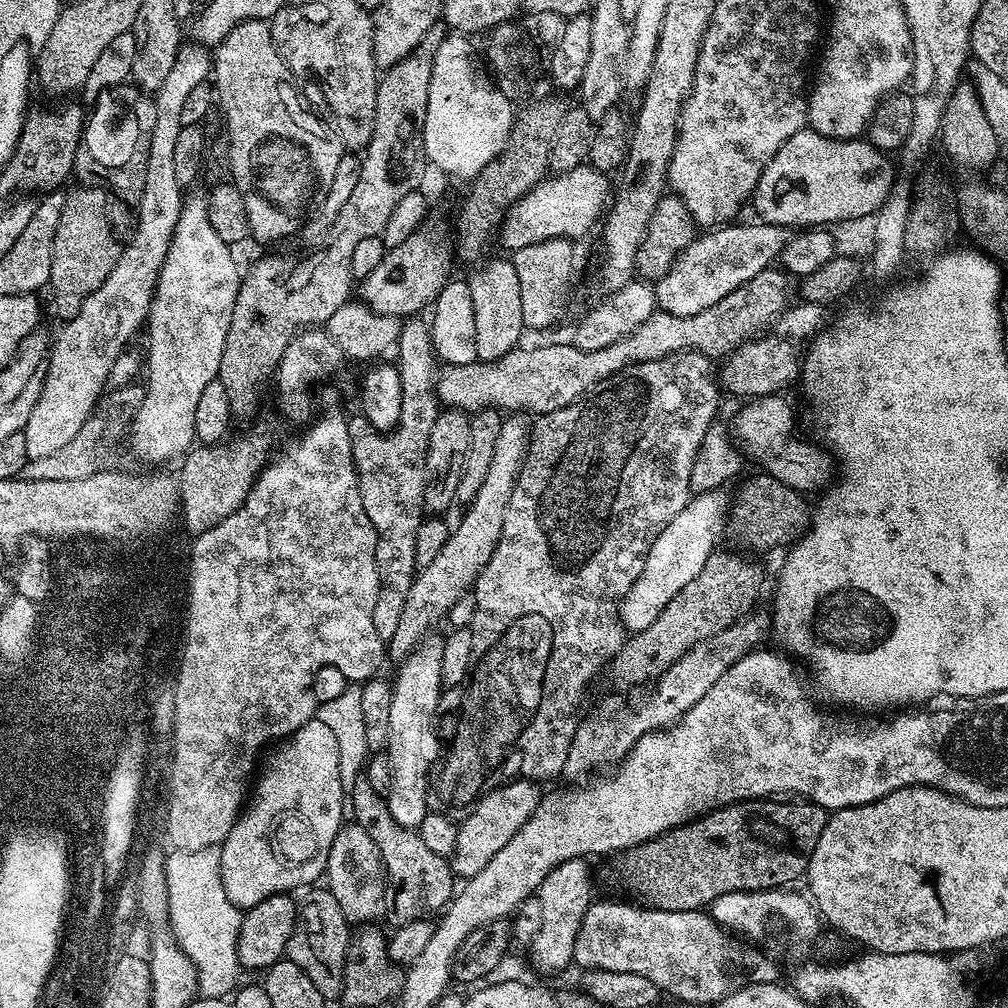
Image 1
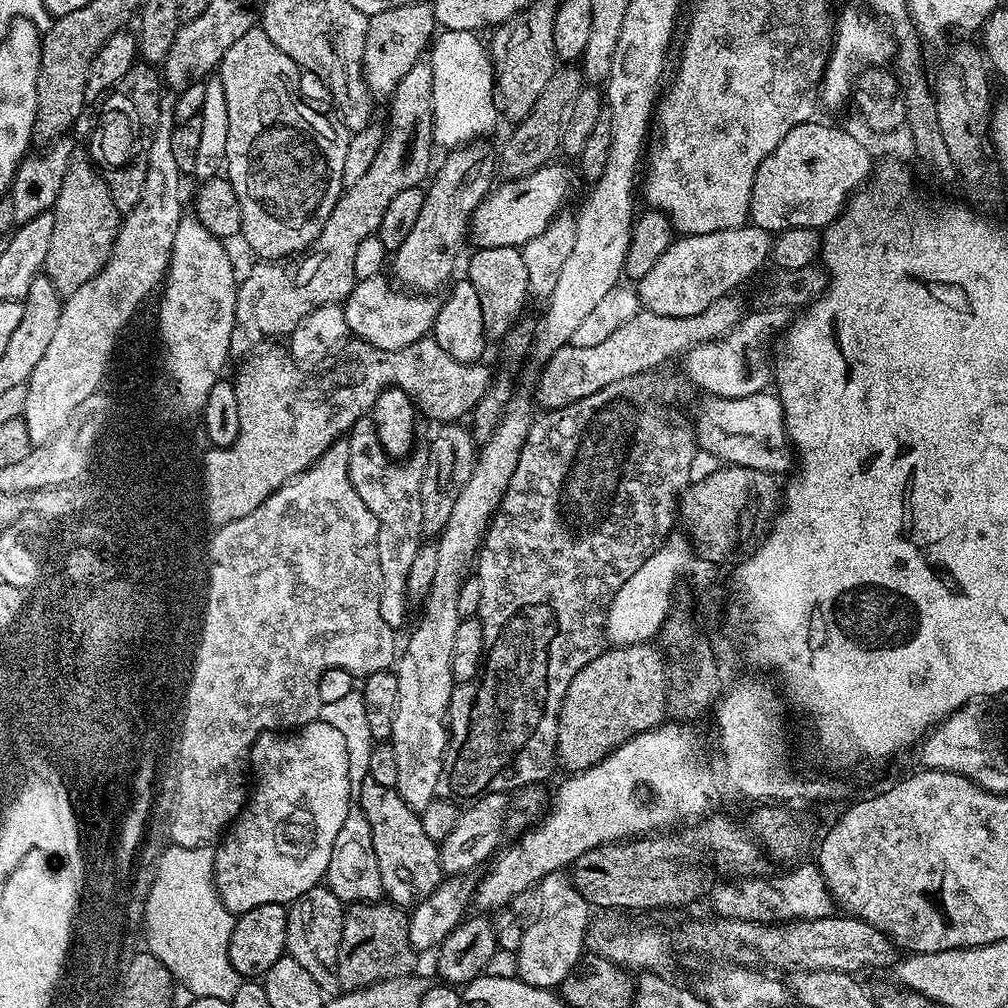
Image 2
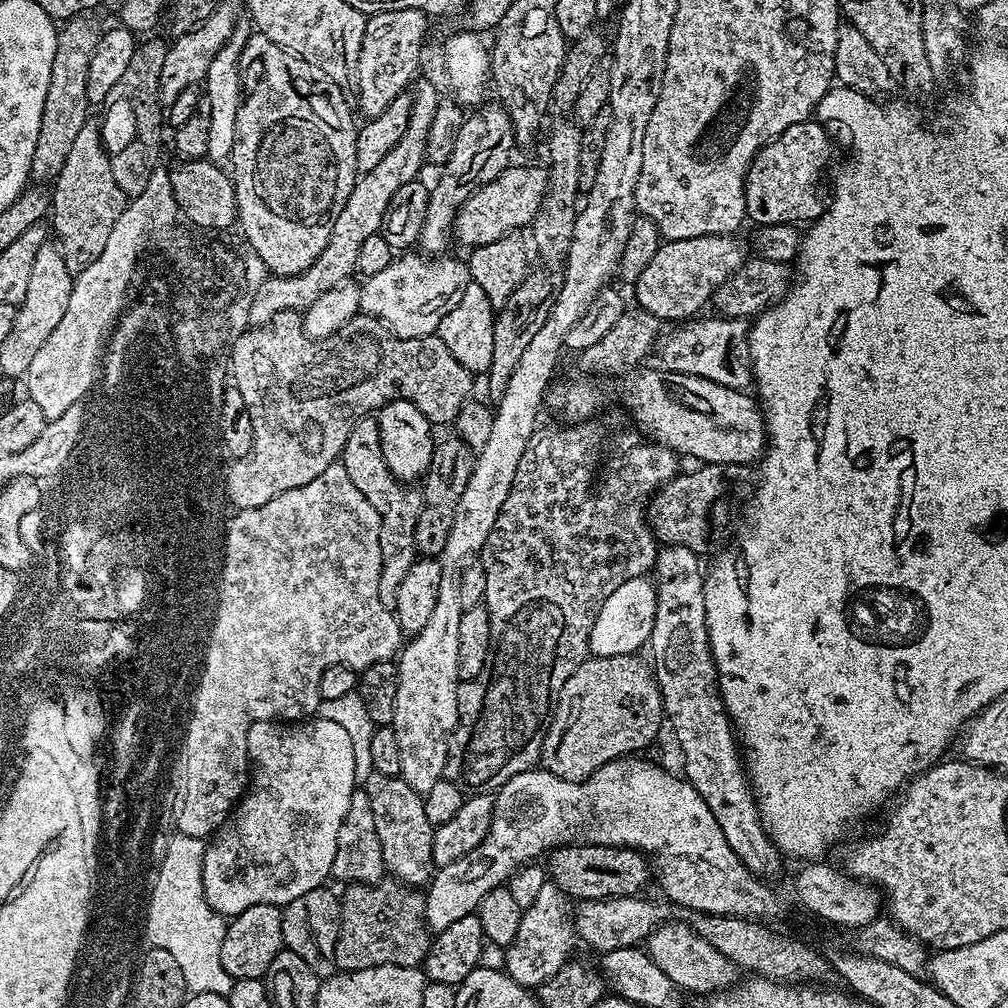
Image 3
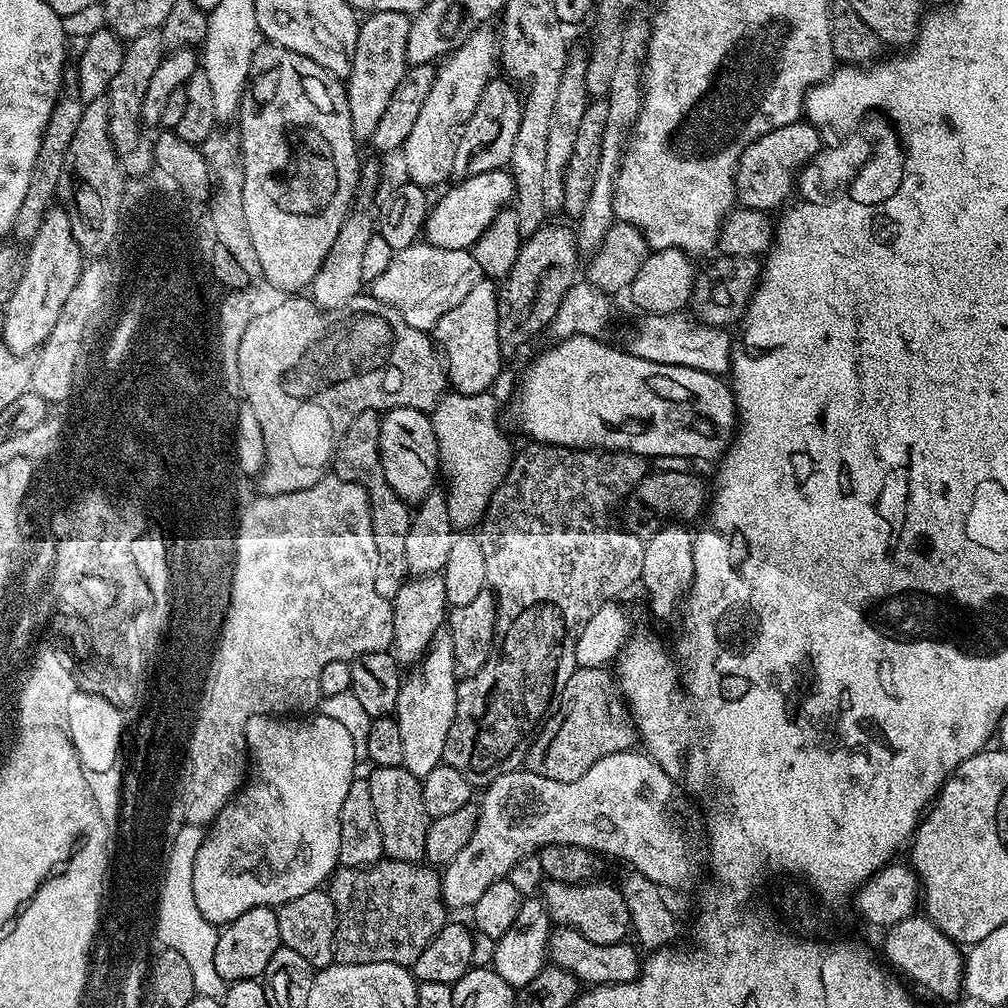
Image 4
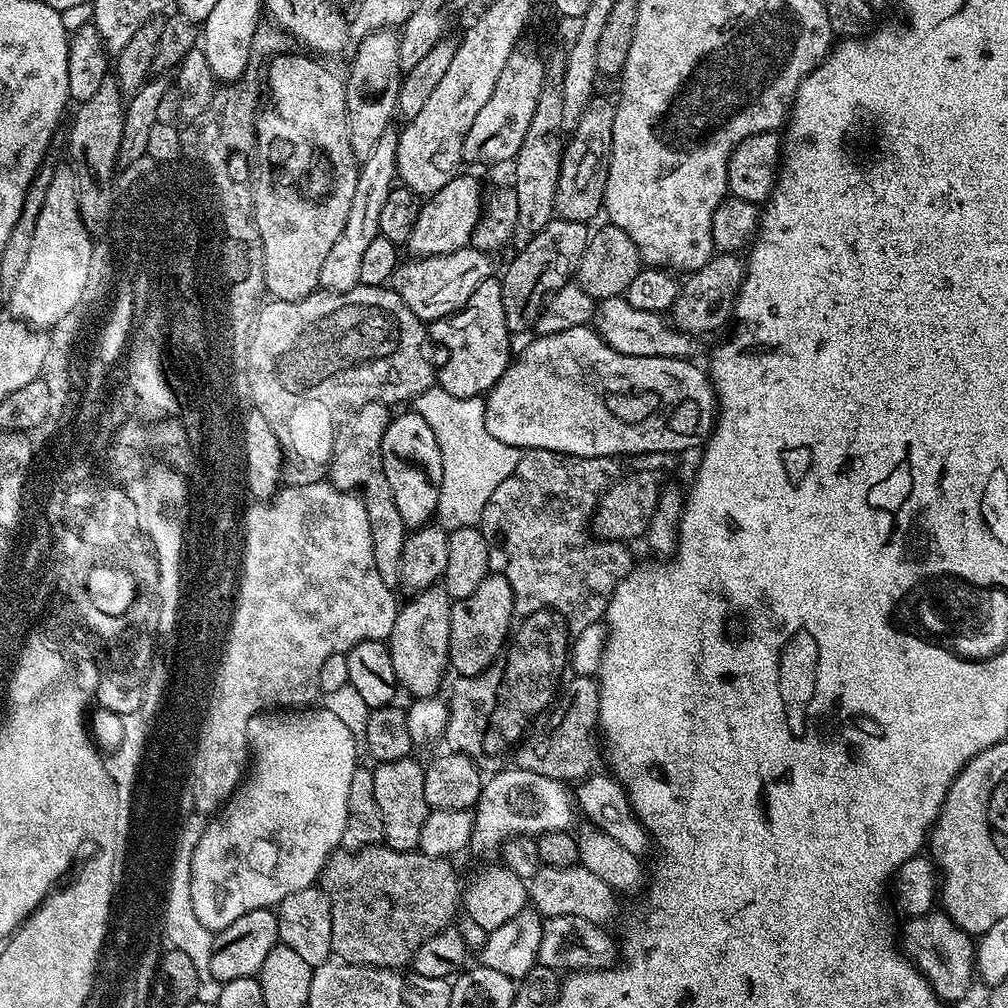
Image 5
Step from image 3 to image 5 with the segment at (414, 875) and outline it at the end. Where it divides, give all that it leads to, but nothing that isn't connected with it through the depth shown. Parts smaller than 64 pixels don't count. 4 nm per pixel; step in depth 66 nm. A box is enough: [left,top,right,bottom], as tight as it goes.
[372,756,429,852]

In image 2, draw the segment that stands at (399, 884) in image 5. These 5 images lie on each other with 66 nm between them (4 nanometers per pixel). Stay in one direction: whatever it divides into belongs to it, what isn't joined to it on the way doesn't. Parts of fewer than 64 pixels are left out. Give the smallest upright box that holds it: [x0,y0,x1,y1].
[338,902,418,992]

